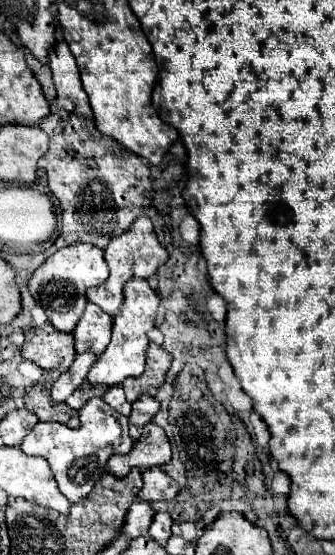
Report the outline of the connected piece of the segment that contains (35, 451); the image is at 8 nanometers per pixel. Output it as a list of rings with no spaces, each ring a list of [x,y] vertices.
[[[101,397],[91,399],[79,411],[79,419],[81,419],[79,429],[69,429],[59,423],[37,423],[37,427],[33,427],[33,431],[21,443],[23,453],[47,459],[61,493],[71,503],[83,501],[93,491],[95,483],[107,471],[107,461],[111,455],[115,453],[125,455],[133,447],[127,417],[113,411],[113,407],[109,407]]]

